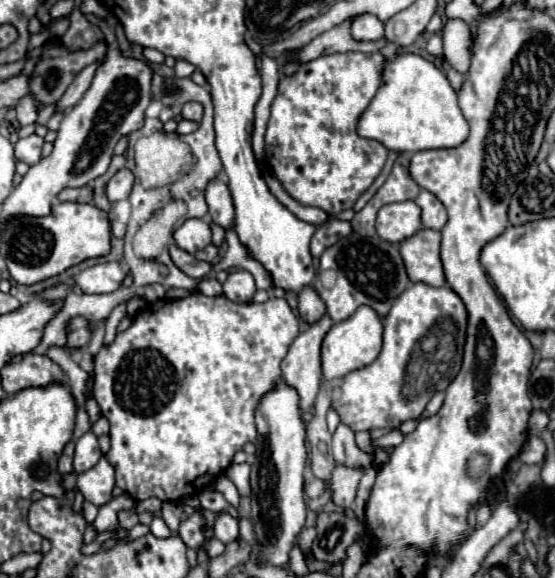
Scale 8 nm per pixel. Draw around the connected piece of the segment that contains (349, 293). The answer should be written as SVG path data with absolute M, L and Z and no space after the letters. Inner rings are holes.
M358 233L340 239L336 245L324 251L324 255L320 257L318 275L338 275L332 287L324 287L320 277L314 283L314 289L326 303L334 323L350 317L358 309L358 305L370 305L378 311L380 317L384 317L390 311L396 297L410 283L396 245L382 241L380 237L360 237Z

